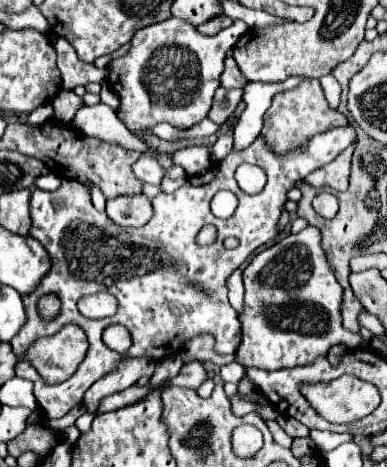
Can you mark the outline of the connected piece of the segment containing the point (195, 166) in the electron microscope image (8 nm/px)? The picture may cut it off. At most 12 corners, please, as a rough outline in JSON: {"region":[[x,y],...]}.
{"region":[[189,146],[172,154],[190,176],[210,168],[210,150]]}

